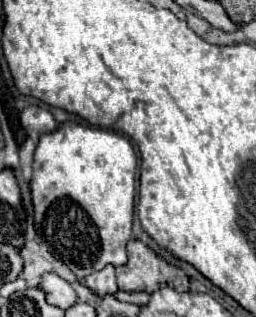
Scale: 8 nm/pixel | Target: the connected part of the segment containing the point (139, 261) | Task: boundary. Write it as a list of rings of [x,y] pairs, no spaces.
[[[138,240],[128,242],[128,264],[116,268],[116,280],[118,290],[124,292],[152,294],[160,286],[188,292],[188,276],[180,268],[166,264]]]

